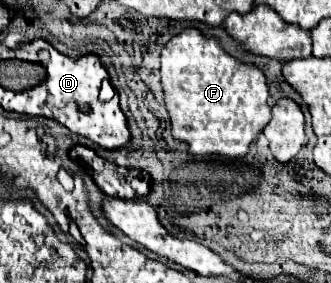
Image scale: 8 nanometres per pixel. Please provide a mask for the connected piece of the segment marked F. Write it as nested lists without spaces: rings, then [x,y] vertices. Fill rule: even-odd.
[[[184,28],[178,36],[170,38],[162,48],[162,88],[164,88],[164,104],[172,122],[172,136],[188,142],[188,152],[196,156],[222,156],[230,160],[238,160],[246,156],[250,144],[270,122],[270,104],[268,104],[268,84],[266,74],[254,66],[240,62],[230,56],[218,38],[208,38],[198,28]]]

